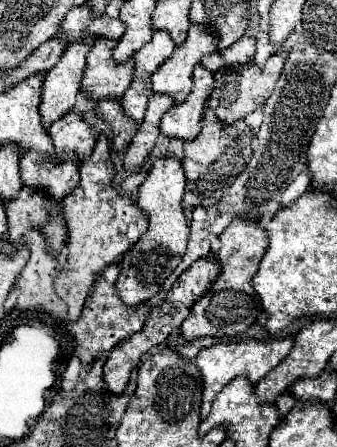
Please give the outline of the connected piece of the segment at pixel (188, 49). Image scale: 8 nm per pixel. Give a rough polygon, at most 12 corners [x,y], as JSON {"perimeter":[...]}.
{"perimeter":[[190,27],[152,75],[152,91],[180,105],[192,89],[192,71],[216,51],[216,37]]}

